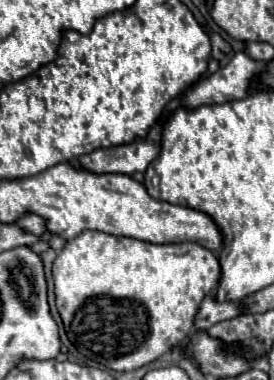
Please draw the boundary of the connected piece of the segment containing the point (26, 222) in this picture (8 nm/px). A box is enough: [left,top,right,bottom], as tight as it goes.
[17,215,45,235]

